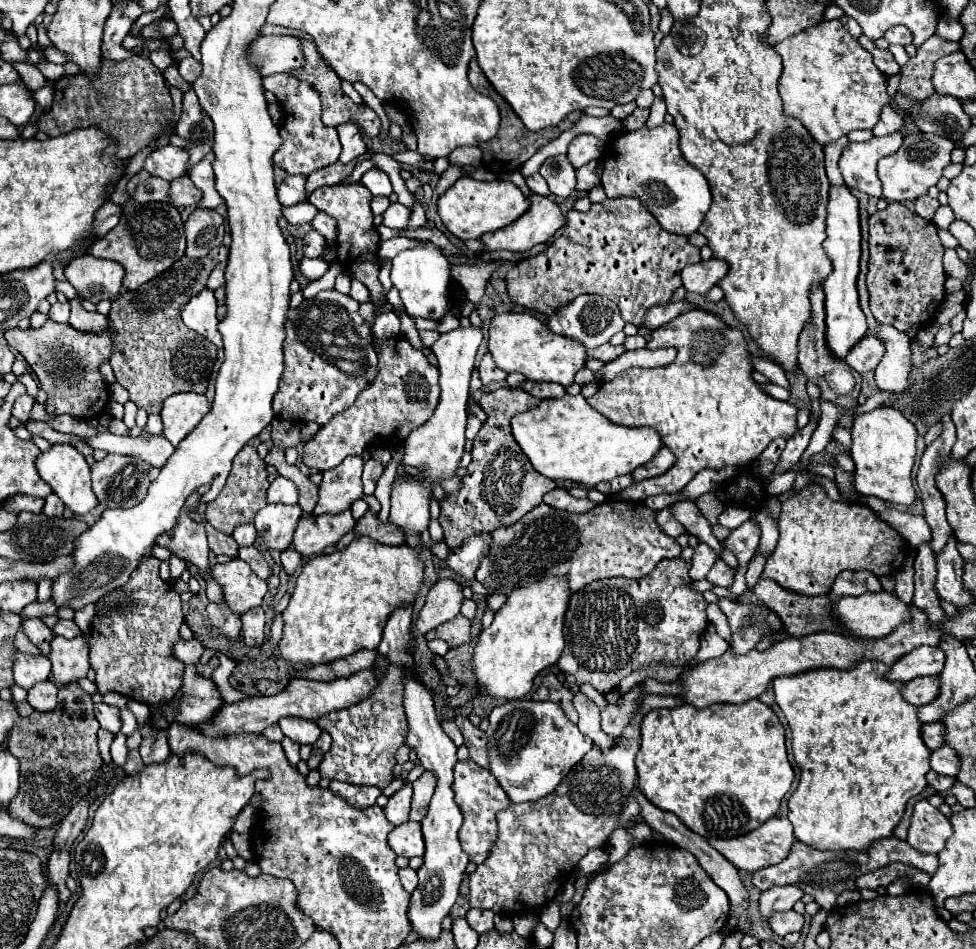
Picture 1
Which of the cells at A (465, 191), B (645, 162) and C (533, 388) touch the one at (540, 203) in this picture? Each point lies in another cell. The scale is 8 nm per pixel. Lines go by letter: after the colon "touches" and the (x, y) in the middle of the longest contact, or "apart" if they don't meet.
A: touches (502, 227)
B: apart
C: apart

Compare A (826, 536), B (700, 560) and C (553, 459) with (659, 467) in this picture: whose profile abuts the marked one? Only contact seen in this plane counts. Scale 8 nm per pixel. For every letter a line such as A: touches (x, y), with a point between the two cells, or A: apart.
A: apart
B: apart
C: touches (647, 461)

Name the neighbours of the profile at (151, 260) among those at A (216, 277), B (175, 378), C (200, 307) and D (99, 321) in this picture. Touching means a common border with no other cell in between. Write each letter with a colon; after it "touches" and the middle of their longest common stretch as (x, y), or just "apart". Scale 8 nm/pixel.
A: apart
B: touches (156, 276)
C: apart
D: apart

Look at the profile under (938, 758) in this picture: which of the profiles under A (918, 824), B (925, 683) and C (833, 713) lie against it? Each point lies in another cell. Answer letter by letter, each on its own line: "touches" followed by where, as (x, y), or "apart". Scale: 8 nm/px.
A: apart
B: apart
C: touches (928, 760)

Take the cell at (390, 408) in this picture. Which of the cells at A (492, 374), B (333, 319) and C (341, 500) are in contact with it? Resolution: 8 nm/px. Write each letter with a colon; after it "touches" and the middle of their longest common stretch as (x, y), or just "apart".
A: apart
B: touches (362, 388)
C: touches (341, 461)

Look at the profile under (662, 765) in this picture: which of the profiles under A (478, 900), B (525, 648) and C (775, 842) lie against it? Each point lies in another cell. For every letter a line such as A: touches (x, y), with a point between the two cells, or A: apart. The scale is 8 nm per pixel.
A: touches (637, 752)
B: apart
C: touches (745, 833)

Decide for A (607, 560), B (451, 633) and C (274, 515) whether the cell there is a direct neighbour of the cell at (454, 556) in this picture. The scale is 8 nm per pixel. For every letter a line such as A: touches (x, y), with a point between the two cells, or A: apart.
A: touches (483, 557)
B: apart
C: apart

